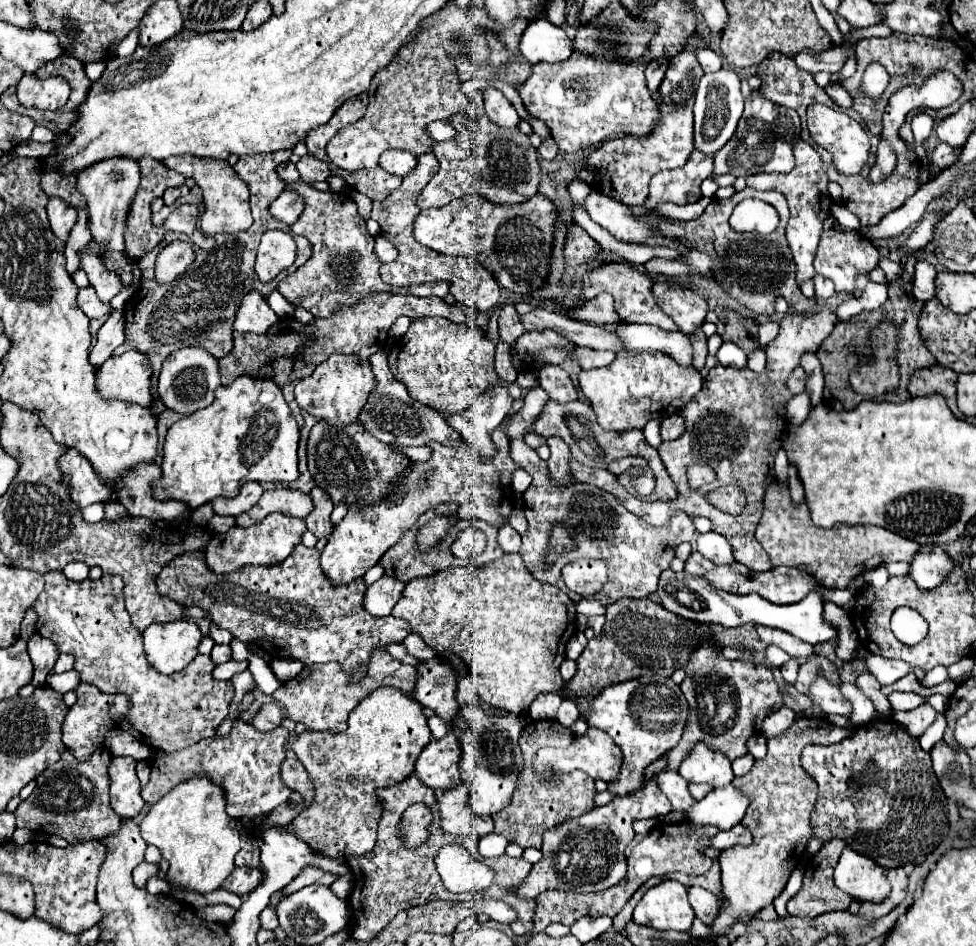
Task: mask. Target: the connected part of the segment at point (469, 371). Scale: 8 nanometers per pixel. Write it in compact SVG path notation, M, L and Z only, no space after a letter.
M445 318L415 320L389 354L389 368L407 386L411 398L449 414L469 408L479 394L499 382L493 368L495 344L477 326L459 326Z

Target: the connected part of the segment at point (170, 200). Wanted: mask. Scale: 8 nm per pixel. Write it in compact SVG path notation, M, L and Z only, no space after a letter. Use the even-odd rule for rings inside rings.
M179 186L179 188L169 188L165 194L163 194L163 200L165 204L175 204L179 198L183 198L187 194L187 186Z

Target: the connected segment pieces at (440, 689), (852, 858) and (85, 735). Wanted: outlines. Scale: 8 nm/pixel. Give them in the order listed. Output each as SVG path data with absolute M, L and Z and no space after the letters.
M441 658L427 660L419 666L419 680L417 680L417 690L415 690L415 700L419 700L423 706L435 710L435 716L441 720L451 720L457 714L457 702L455 702L455 692L457 692L457 674Z
M851 848L841 852L841 858L835 866L835 886L861 902L881 902L891 892L885 870L875 864L875 860L861 856Z
M81 682L77 688L77 702L69 708L69 714L63 724L63 742L71 750L71 754L77 760L89 760L89 756L95 752L95 748L103 746L103 738L109 730L119 728L119 720L123 720L129 704L125 696L109 696L99 692L99 688Z

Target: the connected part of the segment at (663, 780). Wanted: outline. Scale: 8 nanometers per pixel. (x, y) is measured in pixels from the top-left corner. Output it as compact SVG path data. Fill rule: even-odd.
M659 772L657 774L657 786L659 790L669 798L675 810L687 810L695 804L695 798L689 794L689 782L679 776L679 772Z

